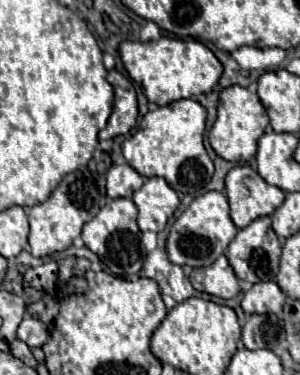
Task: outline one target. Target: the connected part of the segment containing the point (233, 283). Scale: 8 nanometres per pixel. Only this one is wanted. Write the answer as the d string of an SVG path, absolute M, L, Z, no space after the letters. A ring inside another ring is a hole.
M221 255L209 267L205 267L203 273L205 273L203 291L209 293L209 295L221 297L221 299L231 299L241 291L239 279L235 277L235 273L233 273L225 255Z

